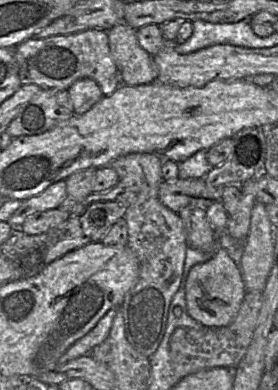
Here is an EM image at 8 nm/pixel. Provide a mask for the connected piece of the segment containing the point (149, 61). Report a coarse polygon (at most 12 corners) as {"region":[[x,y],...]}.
{"region":[[137,29],[107,30],[123,85],[145,85],[158,76]]}

